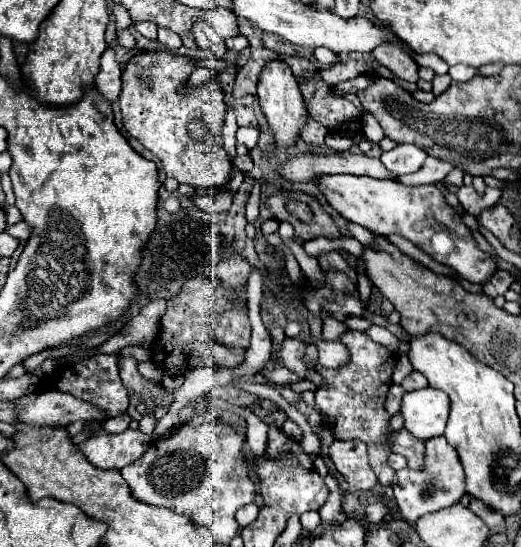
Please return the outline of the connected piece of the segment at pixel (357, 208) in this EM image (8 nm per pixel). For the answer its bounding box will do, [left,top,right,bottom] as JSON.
[318,174,496,284]

